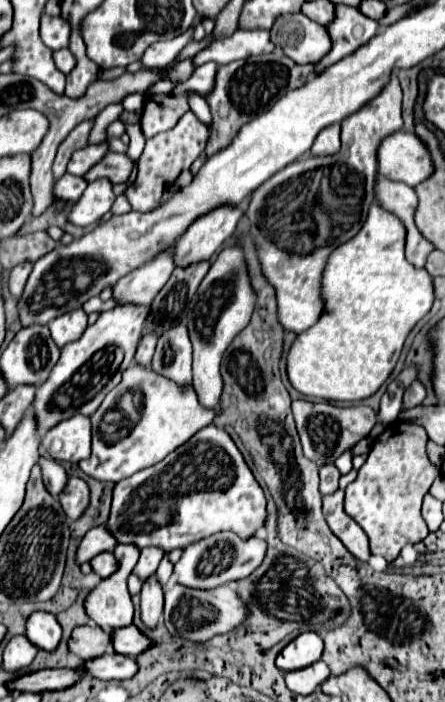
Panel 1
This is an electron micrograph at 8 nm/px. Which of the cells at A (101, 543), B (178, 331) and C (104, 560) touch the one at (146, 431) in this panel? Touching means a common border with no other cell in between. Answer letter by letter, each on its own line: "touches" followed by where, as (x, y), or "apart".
A: apart
B: touches (167, 377)
C: apart

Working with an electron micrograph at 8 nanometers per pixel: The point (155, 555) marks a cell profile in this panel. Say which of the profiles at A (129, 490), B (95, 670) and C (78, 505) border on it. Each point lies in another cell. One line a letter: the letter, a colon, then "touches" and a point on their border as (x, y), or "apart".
A: touches (155, 546)
B: apart
C: apart

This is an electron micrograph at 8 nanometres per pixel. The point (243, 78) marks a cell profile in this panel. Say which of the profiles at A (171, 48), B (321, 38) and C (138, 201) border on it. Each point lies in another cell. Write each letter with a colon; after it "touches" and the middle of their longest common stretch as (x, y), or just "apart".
A: apart
B: touches (286, 55)
C: touches (203, 149)

